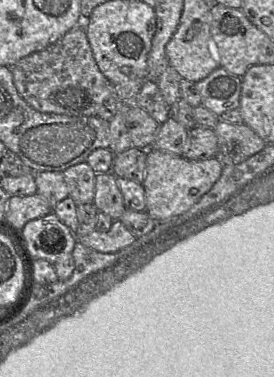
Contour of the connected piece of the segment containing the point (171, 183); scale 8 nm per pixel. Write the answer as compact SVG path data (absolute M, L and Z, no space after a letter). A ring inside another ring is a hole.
M147 149L146 173L142 183L146 212L156 221L161 221L187 211L212 188L222 173L222 167L217 157L194 161L185 156Z

